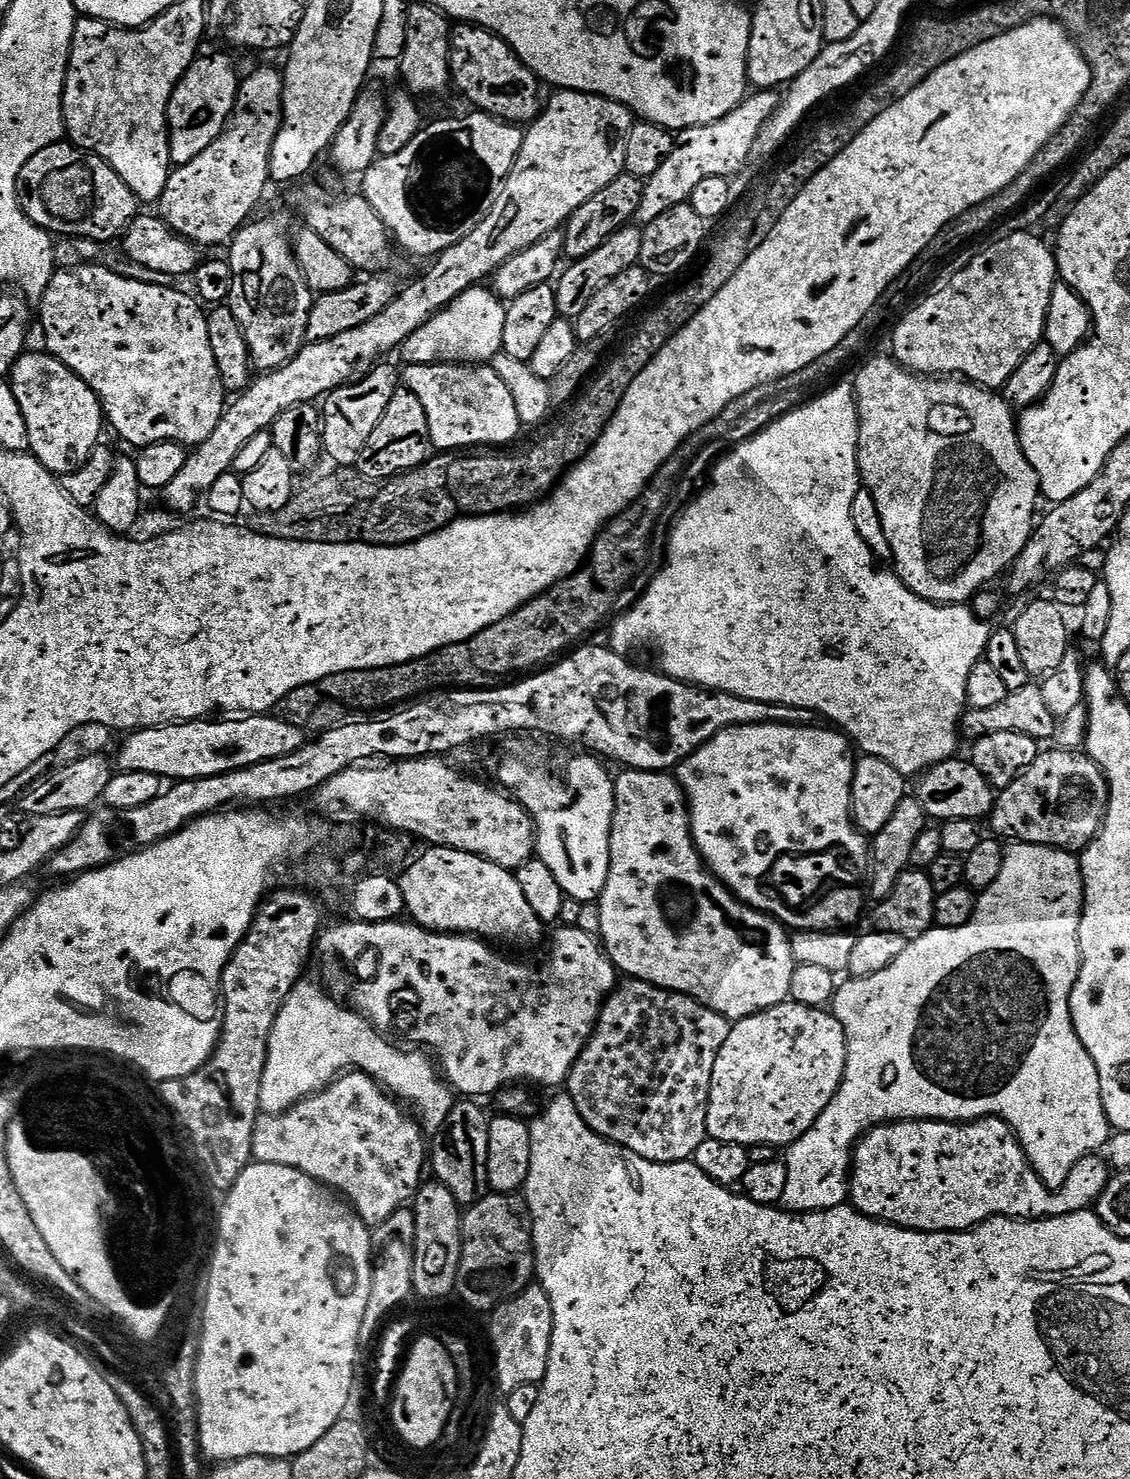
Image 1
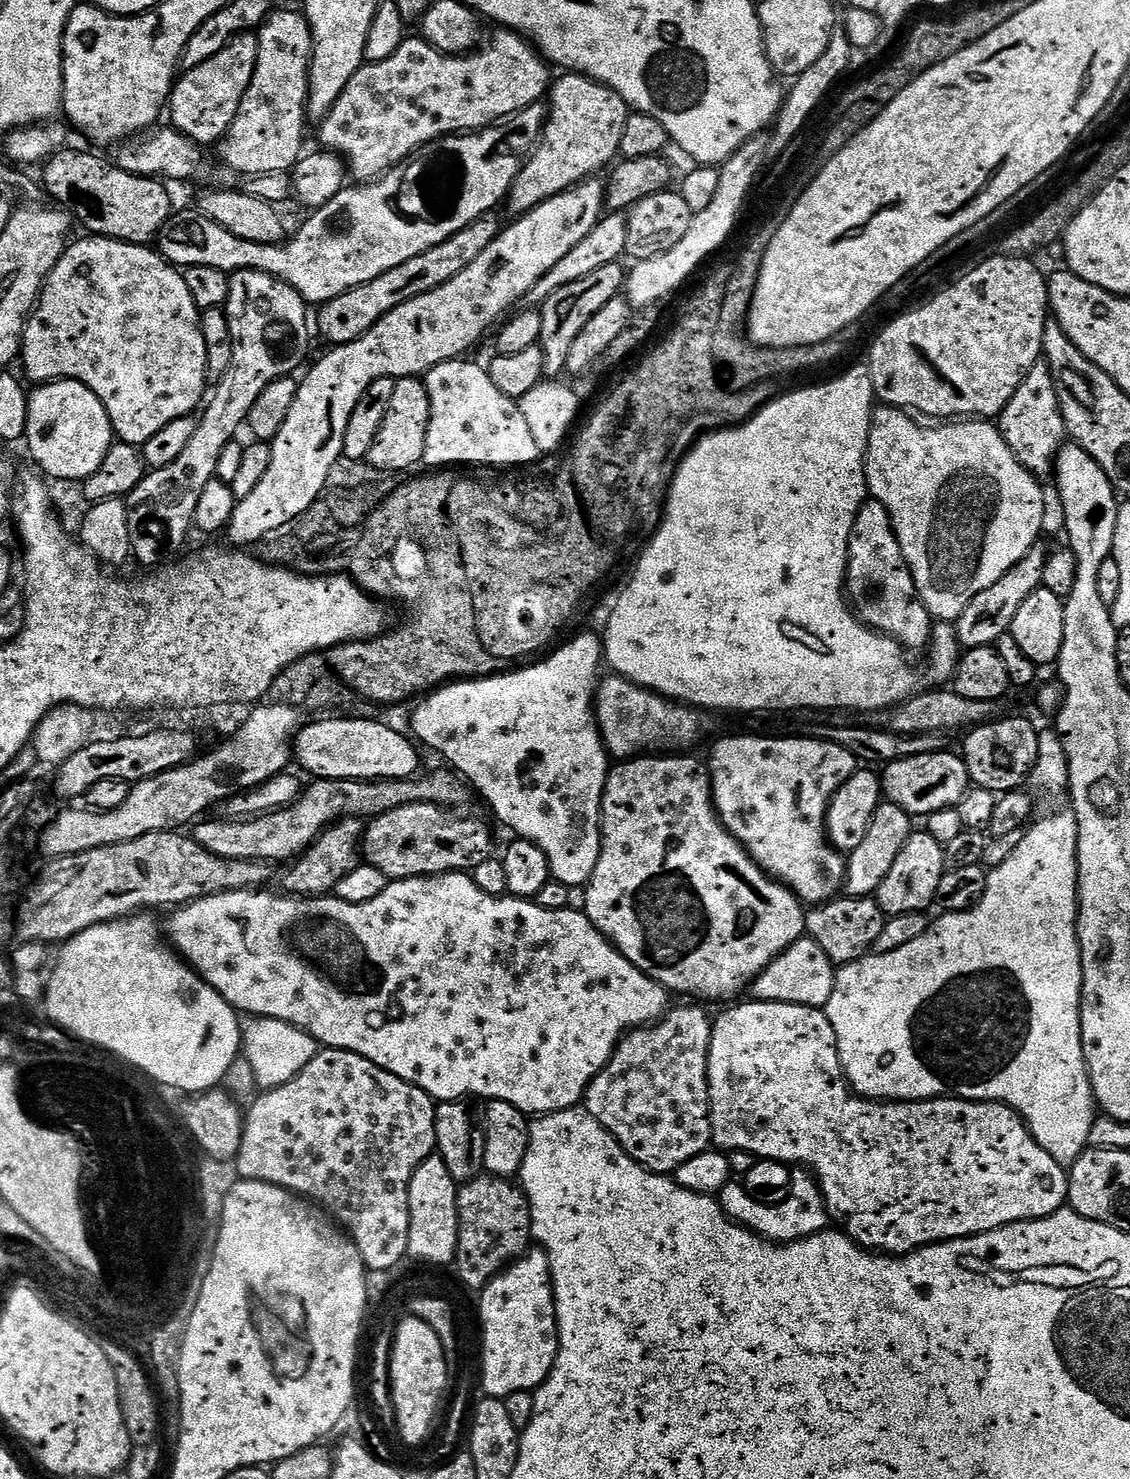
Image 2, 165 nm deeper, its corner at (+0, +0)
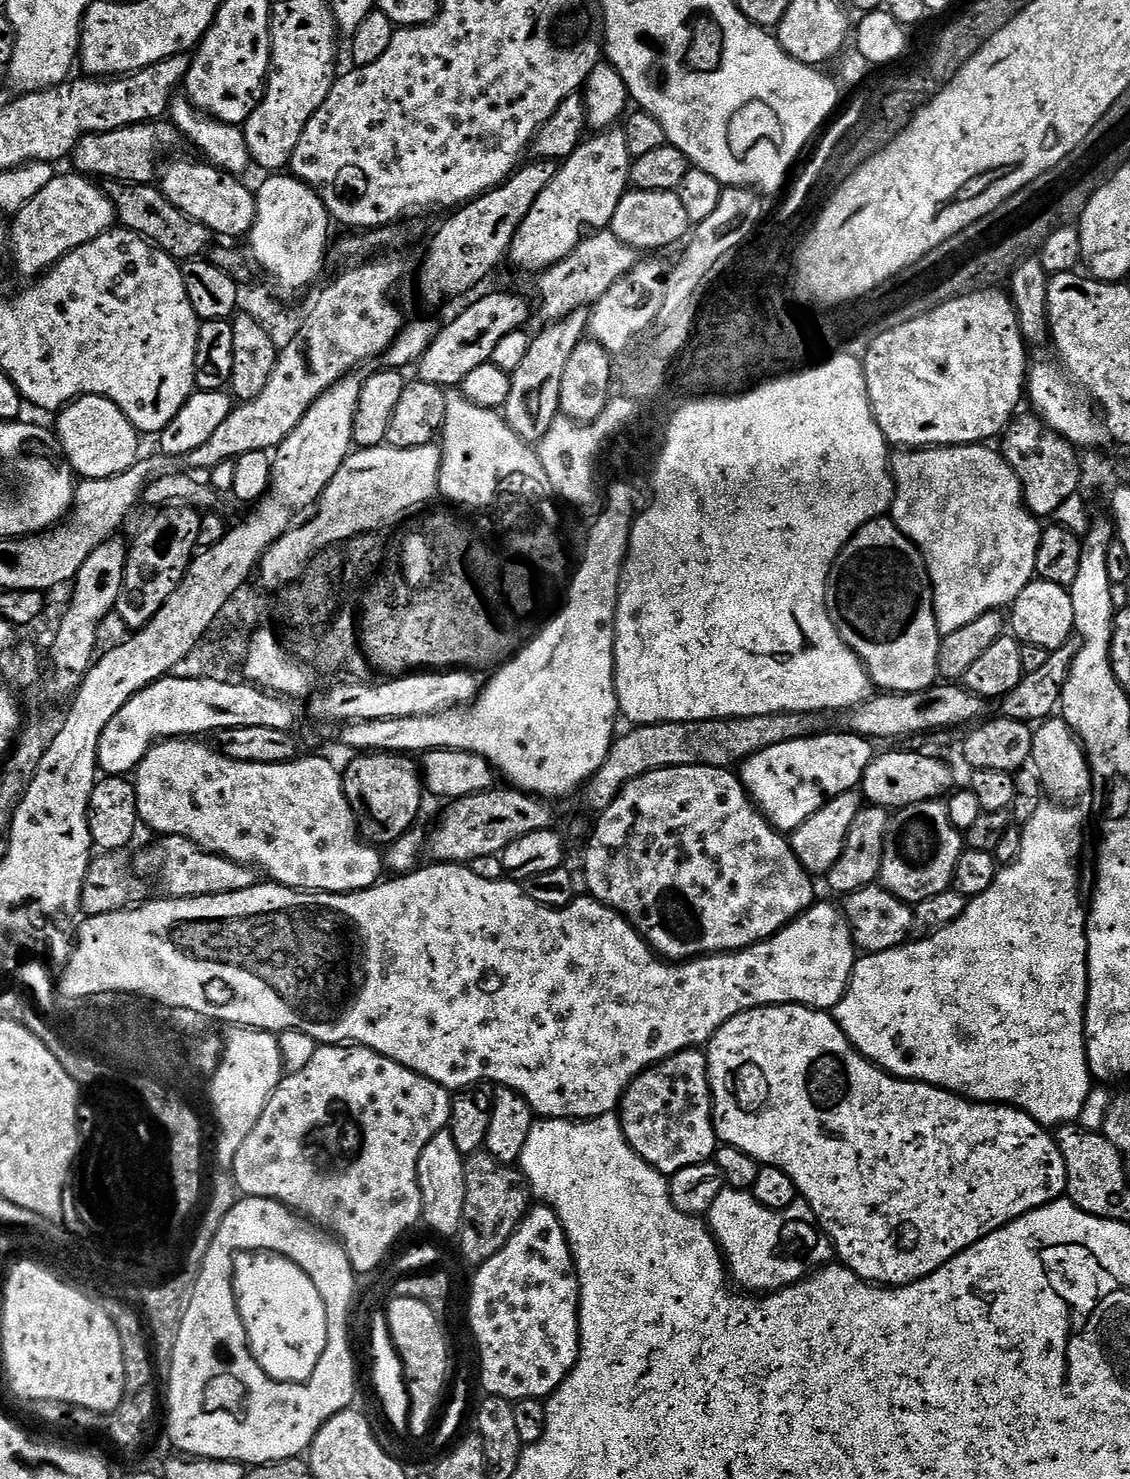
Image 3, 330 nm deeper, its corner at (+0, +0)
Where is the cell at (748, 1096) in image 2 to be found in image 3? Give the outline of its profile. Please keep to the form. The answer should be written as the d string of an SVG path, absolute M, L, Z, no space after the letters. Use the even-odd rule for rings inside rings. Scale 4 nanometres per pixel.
M774 1004L770 1008L751 1008L730 1018L730 1022L723 1024L713 1034L706 1045L706 1055L708 1081L712 1087L712 1125L717 1141L721 1145L750 1154L750 1158L754 1158L761 1166L777 1168L786 1173L794 1182L803 1203L808 1204L816 1215L820 1231L831 1240L839 1263L870 1284L901 1288L918 1282L934 1274L934 1270L950 1262L950 1258L954 1258L962 1250L974 1246L974 1242L986 1238L994 1230L1006 1226L1011 1220L1017 1220L1019 1216L1025 1216L1035 1208L1061 1199L1068 1191L1066 1162L1060 1153L1059 1143L1044 1133L1047 1132L1045 1125L1030 1118L1019 1108L973 1102L932 1084L892 1076L861 1056L827 1011L806 1008L802 1004Z

